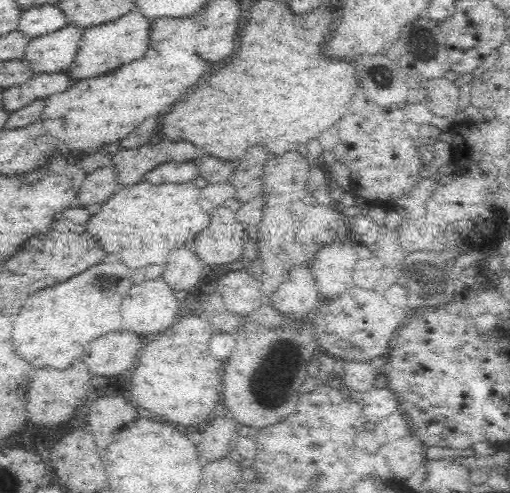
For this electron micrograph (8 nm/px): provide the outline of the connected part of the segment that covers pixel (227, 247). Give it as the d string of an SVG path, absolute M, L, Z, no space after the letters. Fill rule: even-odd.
M225 205L209 214L210 224L195 237L197 255L207 265L221 265L239 259L245 249L247 225L237 220L236 211Z

